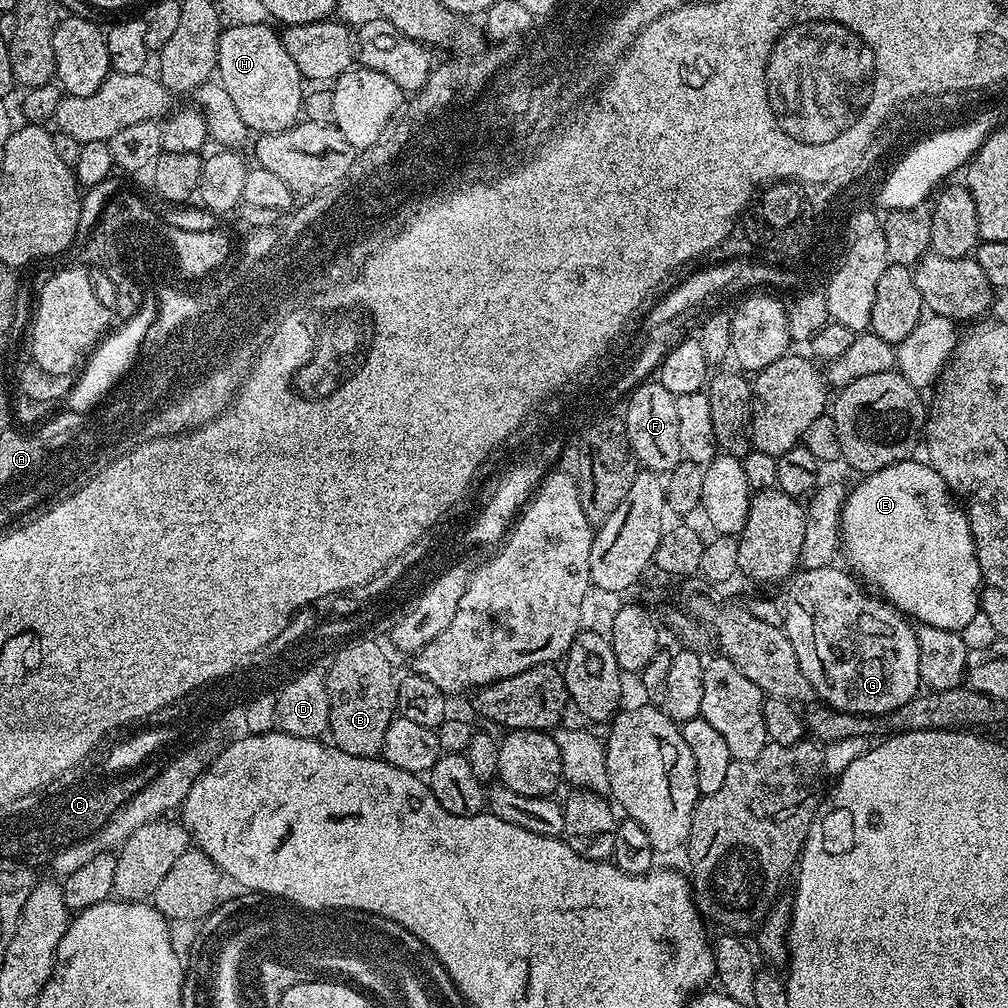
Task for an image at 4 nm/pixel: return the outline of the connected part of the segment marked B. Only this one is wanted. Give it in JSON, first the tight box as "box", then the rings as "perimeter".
{"box":[326,640,397,756],"perimeter":[[[356,640],[337,650],[326,668],[326,694],[330,698],[327,735],[332,747],[351,756],[380,756],[386,726],[397,715],[397,679],[383,646],[372,640]]]}

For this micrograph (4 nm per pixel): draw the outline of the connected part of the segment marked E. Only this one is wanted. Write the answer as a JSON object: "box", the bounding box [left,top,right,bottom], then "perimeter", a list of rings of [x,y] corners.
{"box":[840,458,982,633],"perimeter":[[[909,458],[897,464],[886,466],[877,472],[867,473],[867,475],[861,479],[864,481],[862,481],[853,492],[851,489],[851,491],[845,495],[844,509],[840,511],[842,556],[848,559],[849,565],[847,564],[847,567],[851,569],[869,589],[879,593],[897,612],[903,614],[905,617],[911,618],[916,624],[929,624],[930,626],[938,626],[942,630],[961,633],[967,623],[980,612],[982,577],[980,567],[978,566],[976,543],[972,537],[972,531],[970,530],[968,513],[958,503],[957,497],[952,495],[951,490],[946,486],[946,482],[942,478],[942,474],[938,474],[938,470],[934,470],[931,464],[925,462],[923,459],[920,459],[921,461],[916,459],[917,458]]]}

